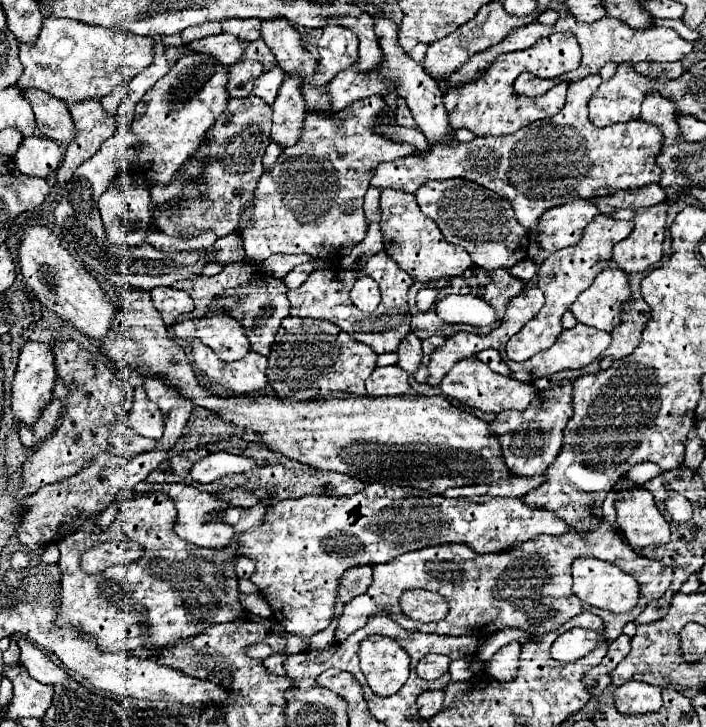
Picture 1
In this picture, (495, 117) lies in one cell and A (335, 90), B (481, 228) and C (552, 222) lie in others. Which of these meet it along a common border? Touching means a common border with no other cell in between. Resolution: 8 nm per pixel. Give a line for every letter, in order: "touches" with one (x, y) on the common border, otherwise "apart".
A: touches (446, 111)
B: apart
C: apart

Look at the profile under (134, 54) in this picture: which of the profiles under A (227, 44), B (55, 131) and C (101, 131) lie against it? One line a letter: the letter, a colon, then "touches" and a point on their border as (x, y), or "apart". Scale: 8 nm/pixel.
A: apart
B: touches (45, 92)
C: touches (84, 99)

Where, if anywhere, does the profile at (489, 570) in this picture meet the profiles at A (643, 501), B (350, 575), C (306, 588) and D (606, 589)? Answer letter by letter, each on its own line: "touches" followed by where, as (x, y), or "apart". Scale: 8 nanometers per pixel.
A: touches (625, 539)
B: touches (359, 594)
C: touches (471, 548)
D: touches (616, 566)

